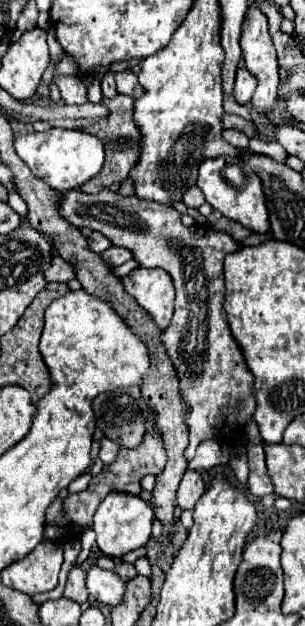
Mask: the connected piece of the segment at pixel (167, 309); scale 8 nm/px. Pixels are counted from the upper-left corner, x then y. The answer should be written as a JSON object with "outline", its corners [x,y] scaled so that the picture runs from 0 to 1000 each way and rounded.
{"outline":[[[443,428],[410,444],[397,444],[410,466],[443,476],[443,482],[482,495],[515,524],[534,530],[567,505],[574,460],[548,435],[521,428]]]}

